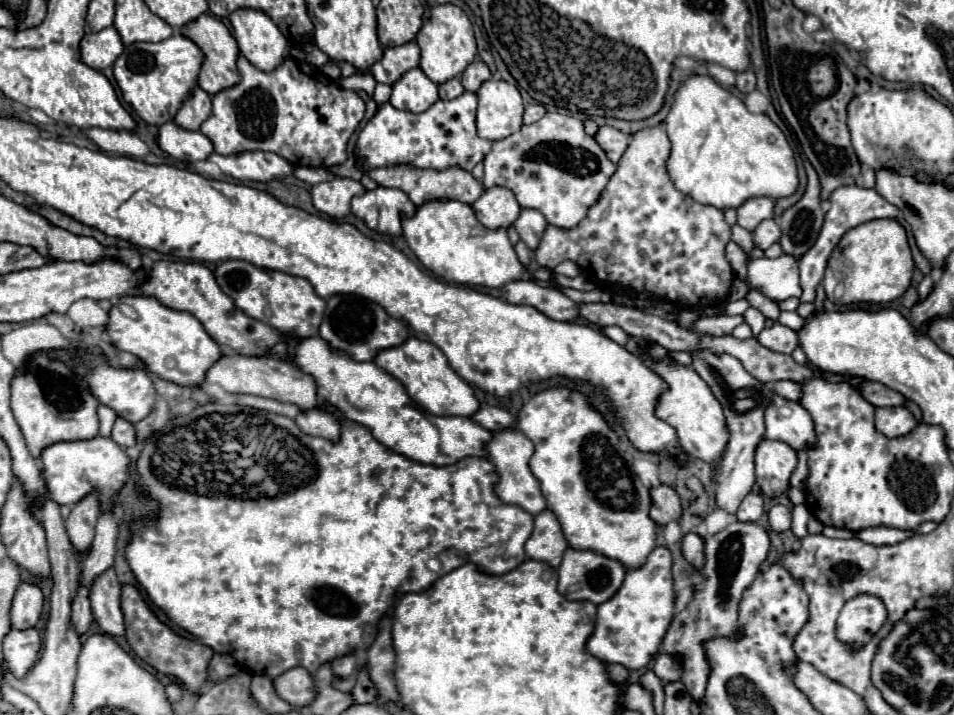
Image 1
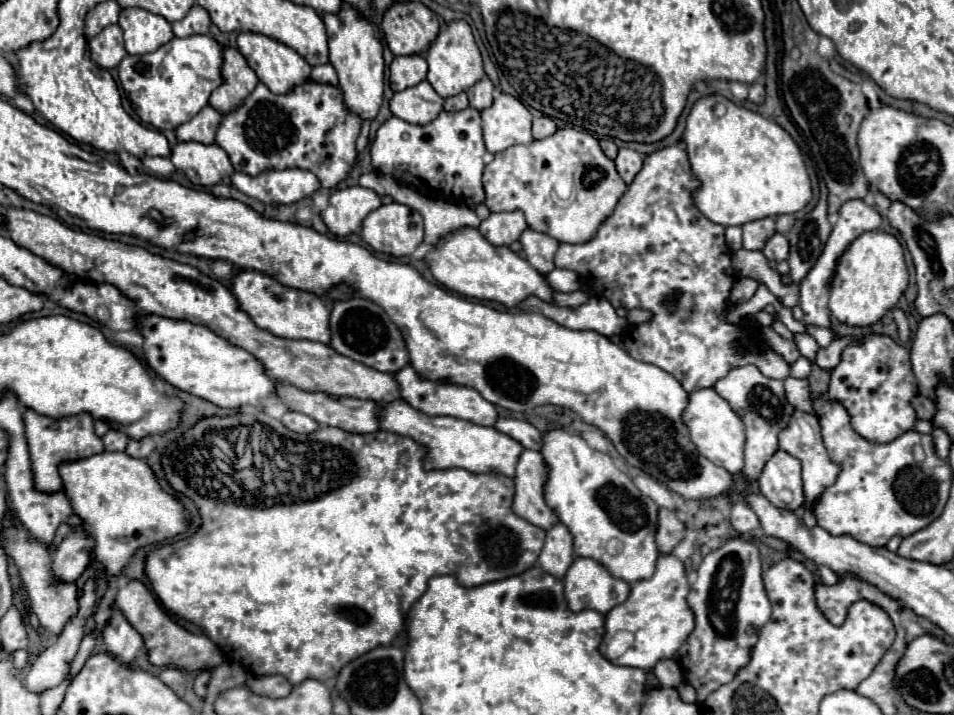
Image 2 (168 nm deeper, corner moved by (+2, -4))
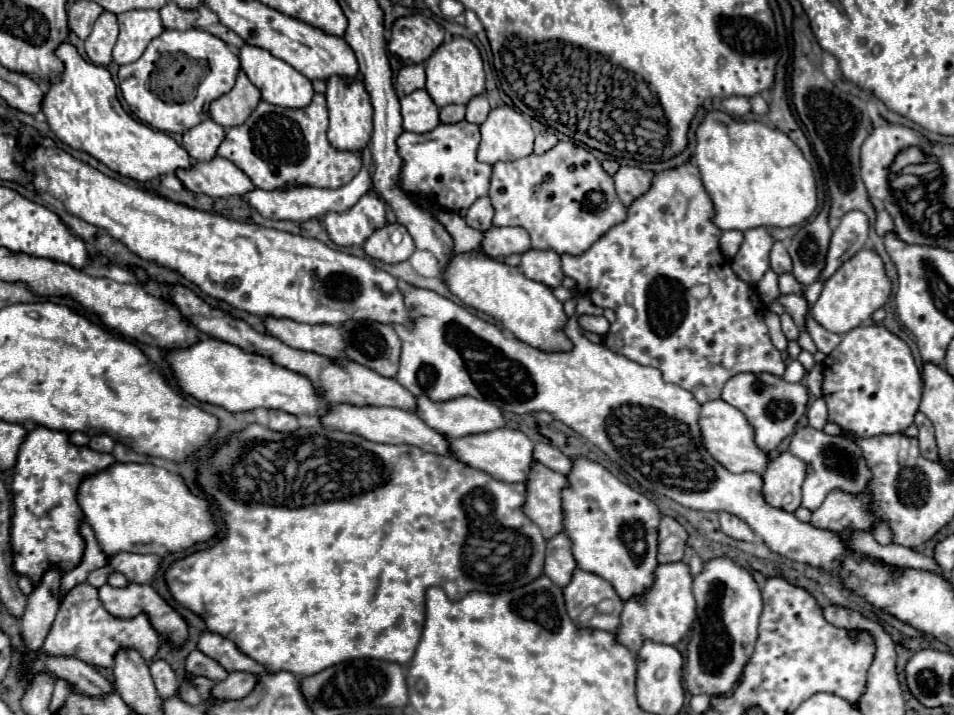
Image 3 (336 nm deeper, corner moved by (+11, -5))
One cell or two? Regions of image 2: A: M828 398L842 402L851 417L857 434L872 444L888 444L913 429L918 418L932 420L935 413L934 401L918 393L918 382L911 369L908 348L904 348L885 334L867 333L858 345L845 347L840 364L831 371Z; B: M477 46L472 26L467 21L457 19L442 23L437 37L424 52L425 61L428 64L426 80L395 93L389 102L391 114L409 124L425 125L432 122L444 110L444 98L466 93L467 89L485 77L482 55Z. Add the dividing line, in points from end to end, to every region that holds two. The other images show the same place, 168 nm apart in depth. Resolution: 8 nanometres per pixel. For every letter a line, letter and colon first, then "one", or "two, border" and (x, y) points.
A: two, border (918, 393), (909, 402), (917, 419)
B: two, border (426, 80), (434, 90), (443, 99)

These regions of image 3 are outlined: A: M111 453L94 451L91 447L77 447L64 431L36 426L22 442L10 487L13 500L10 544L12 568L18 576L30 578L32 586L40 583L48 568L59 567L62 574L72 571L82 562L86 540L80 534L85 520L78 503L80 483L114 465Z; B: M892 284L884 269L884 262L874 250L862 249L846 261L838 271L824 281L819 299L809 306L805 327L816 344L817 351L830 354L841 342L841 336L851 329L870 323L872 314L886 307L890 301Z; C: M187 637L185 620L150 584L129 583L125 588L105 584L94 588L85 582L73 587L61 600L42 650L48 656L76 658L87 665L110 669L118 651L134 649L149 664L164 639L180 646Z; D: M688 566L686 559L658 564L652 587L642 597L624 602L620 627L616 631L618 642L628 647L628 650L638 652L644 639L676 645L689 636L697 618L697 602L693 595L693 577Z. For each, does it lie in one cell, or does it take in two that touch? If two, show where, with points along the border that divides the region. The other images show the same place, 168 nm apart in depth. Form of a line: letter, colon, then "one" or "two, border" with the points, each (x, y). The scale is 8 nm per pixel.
A: one
B: two, border (809, 312), (826, 329), (841, 335)
C: two, border (97, 588), (101, 604), (110, 613), (128, 618), (142, 611), (164, 638)
D: one

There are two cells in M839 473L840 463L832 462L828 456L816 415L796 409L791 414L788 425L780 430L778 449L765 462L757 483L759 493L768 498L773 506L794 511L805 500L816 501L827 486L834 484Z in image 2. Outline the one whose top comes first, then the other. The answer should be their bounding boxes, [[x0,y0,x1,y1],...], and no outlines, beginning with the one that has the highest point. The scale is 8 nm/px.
[[778,409,840,502],[757,449,807,511]]

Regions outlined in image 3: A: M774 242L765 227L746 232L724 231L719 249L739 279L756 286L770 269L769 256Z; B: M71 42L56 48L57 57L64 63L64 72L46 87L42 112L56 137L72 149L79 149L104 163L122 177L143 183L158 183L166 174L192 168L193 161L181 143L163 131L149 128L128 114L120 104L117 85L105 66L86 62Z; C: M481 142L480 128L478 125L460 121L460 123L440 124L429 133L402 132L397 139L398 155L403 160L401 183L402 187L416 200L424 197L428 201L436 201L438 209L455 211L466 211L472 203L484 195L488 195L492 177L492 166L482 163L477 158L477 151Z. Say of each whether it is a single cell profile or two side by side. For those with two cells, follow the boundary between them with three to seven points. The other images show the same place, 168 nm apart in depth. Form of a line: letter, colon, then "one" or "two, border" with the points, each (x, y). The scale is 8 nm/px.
A: two, border (744, 232), (743, 241), (730, 261)
B: one
C: one

